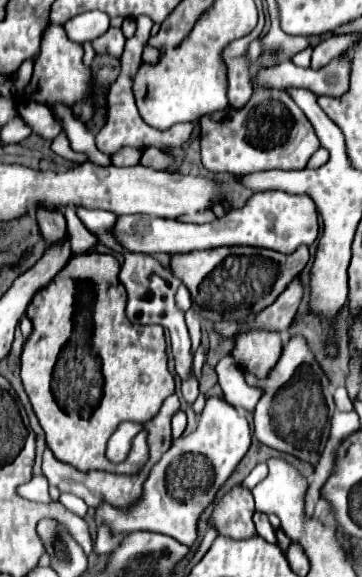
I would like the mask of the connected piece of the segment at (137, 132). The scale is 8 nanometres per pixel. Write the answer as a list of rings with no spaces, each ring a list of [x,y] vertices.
[[[136,17],[136,25],[138,25],[136,35],[126,41],[126,49],[124,49],[124,53],[120,57],[122,73],[116,79],[116,83],[110,87],[110,93],[108,93],[108,119],[106,119],[106,125],[96,135],[96,145],[106,155],[114,155],[122,147],[134,147],[138,151],[144,151],[148,147],[156,147],[160,151],[174,151],[174,149],[180,149],[184,143],[188,143],[190,137],[192,137],[192,131],[194,131],[194,123],[178,123],[178,125],[174,125],[174,127],[170,127],[166,131],[152,129],[138,115],[138,109],[136,109],[136,103],[134,103],[134,95],[132,95],[132,73],[142,63],[142,45],[150,37],[152,21],[150,21],[150,17]]]

